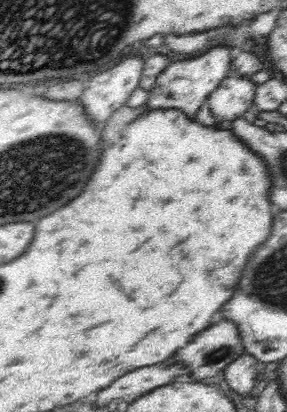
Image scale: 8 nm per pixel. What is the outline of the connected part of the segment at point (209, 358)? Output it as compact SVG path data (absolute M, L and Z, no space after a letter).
M221 317L210 329L196 335L196 339L188 347L180 349L178 355L175 355L171 361L188 364L194 372L192 379L203 381L218 376L220 371L225 371L228 365L232 365L236 359L244 357L246 354L250 353L247 353L244 345L244 336L242 336L240 326L234 322L234 319Z

